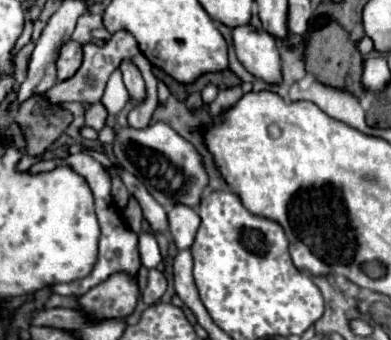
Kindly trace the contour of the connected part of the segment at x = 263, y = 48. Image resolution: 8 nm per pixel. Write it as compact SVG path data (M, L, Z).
M252 24L232 28L232 42L238 60L256 78L278 84L280 76L280 54L276 40L266 30L258 30Z

